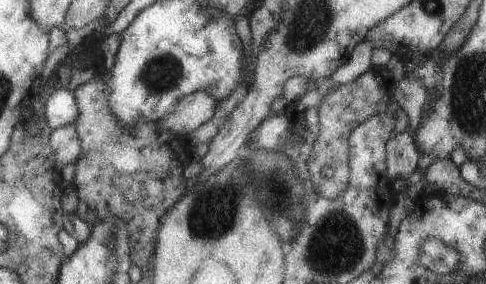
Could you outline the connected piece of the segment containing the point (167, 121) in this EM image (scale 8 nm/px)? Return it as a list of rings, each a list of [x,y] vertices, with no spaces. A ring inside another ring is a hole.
[[[207,90],[190,93],[180,98],[166,118],[156,123],[157,128],[168,130],[180,138],[212,118],[217,103]]]

